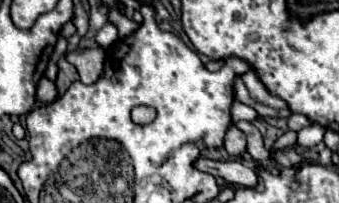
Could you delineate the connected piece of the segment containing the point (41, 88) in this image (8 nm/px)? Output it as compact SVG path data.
M41 78L39 84L37 84L37 100L41 104L49 104L57 98L57 88L53 82L49 82L47 78Z

